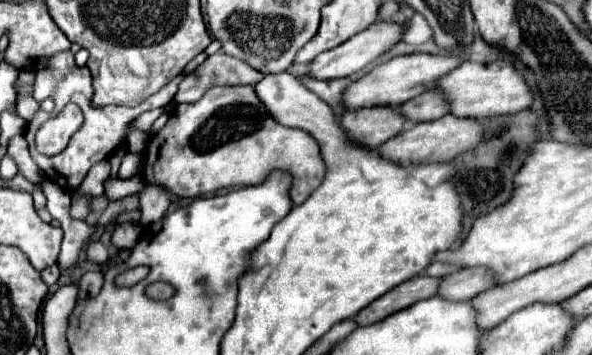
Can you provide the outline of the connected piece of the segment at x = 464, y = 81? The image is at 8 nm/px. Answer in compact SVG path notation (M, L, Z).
M496 59L486 65L464 61L460 69L454 69L452 73L444 75L436 83L436 87L442 89L452 101L450 109L456 117L482 119L492 115L514 115L532 105L532 91L510 59Z

